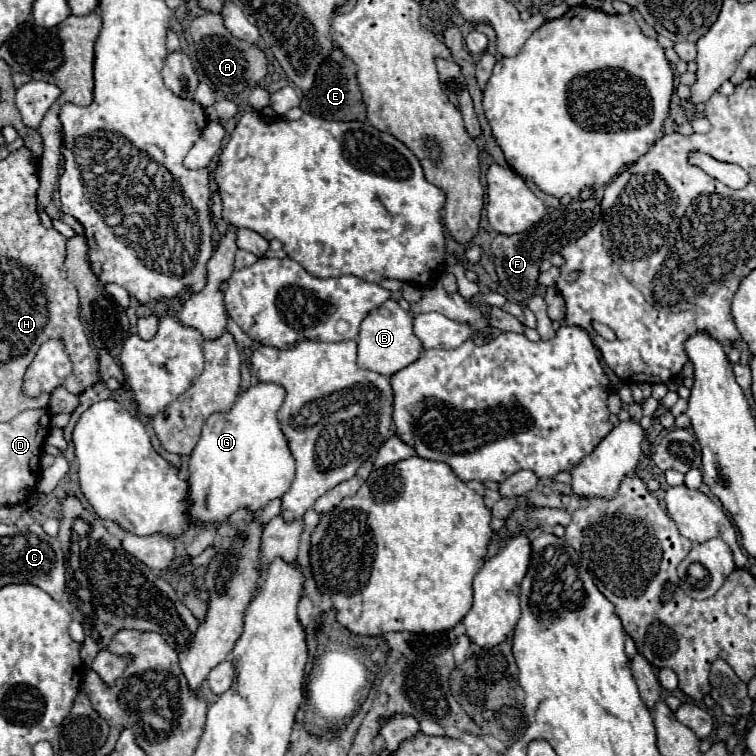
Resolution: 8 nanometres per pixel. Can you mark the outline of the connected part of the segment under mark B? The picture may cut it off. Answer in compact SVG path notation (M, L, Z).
M387 299L387 303L379 305L375 311L369 311L363 319L357 339L357 365L361 369L377 371L385 377L391 377L395 371L419 359L421 351L423 345L413 333L413 317L395 299Z

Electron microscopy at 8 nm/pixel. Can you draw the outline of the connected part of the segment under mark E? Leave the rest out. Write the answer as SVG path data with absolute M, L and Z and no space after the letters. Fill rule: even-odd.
M335 49L319 69L313 87L305 95L305 111L315 117L333 121L365 121L365 103L361 99L353 63L339 49Z

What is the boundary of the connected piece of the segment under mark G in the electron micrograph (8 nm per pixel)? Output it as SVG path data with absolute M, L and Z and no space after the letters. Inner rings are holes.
M257 383L249 387L245 393L241 393L227 413L215 413L207 419L201 439L197 447L193 449L189 457L189 509L187 509L187 521L197 527L205 527L211 523L223 525L227 519L247 507L247 511L261 511L267 503L273 499L283 497L295 477L295 459L289 451L287 439L279 427L277 411L285 399L285 389L275 383Z

